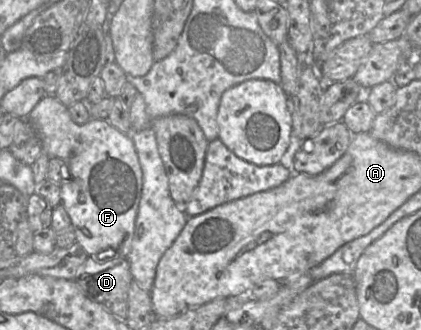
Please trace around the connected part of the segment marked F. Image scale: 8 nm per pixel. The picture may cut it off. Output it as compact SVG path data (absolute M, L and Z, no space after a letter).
M45 95L29 113L27 119L38 134L43 152L48 154L50 157L62 159L66 164L66 168L69 172L69 179L62 181L60 184L61 205L64 207L70 218L70 228L72 228L76 242L83 248L88 257L97 255L99 252L106 249L112 249L115 257L127 258L131 249L135 230L135 221L142 191L142 170L131 134L119 131L113 127L108 120L90 119L85 124L76 124L69 114L68 107L57 100L54 95Z

